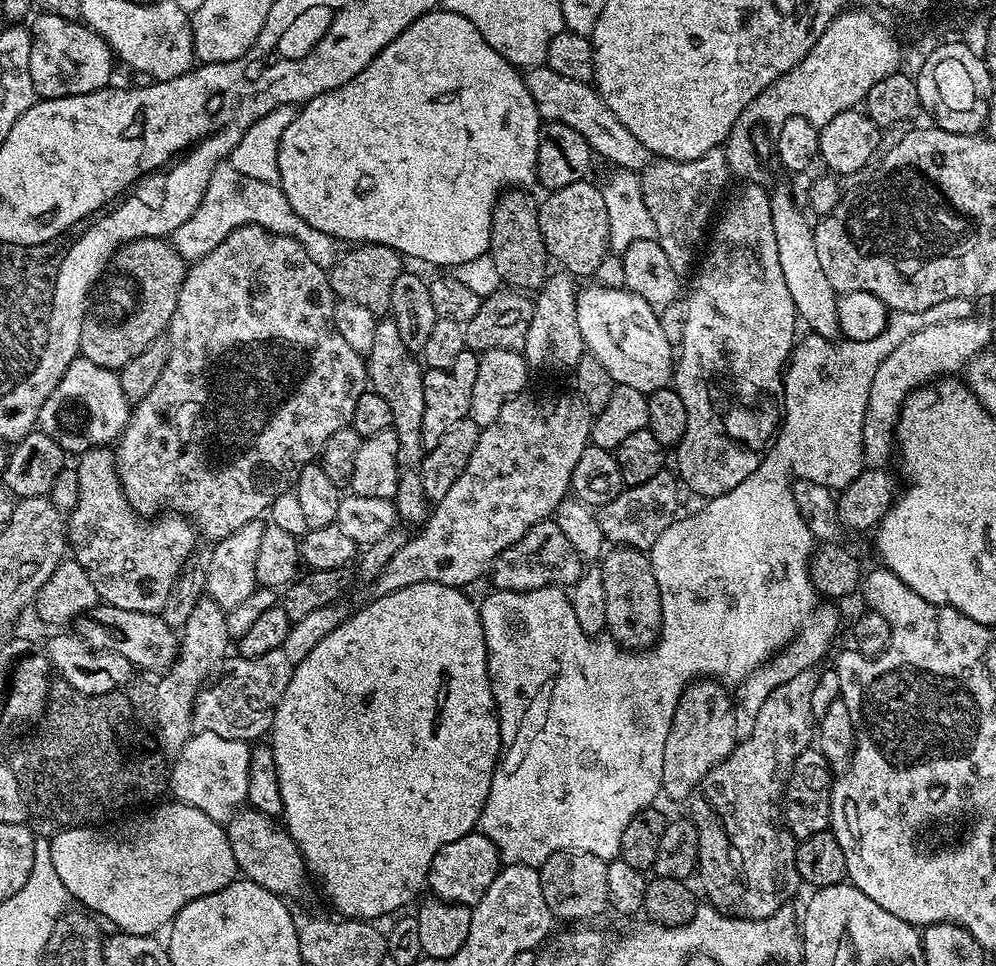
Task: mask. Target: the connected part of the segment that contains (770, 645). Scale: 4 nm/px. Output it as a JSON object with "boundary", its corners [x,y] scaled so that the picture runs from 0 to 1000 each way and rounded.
{"boundary":[[[966,306],[964,308],[954,308],[950,310],[948,313],[939,314],[938,317],[932,321],[924,323],[897,323],[893,322],[892,325],[892,335],[886,342],[886,346],[882,346],[882,350],[877,352],[853,352],[850,350],[844,351],[842,354],[839,352],[830,352],[827,348],[820,348],[818,346],[807,346],[802,349],[799,353],[799,358],[795,362],[795,367],[788,380],[787,387],[785,390],[785,438],[771,465],[767,470],[767,476],[761,482],[761,487],[757,487],[757,491],[753,491],[753,495],[749,495],[745,499],[741,499],[741,503],[737,503],[737,507],[733,507],[727,513],[720,513],[718,516],[712,517],[711,522],[708,526],[703,526],[700,528],[696,534],[684,533],[682,536],[675,539],[673,545],[669,545],[669,549],[665,549],[665,553],[661,553],[661,561],[657,561],[657,565],[653,568],[653,579],[655,582],[655,589],[657,590],[657,598],[661,598],[661,615],[663,616],[663,622],[665,623],[665,644],[663,645],[663,657],[659,659],[658,667],[650,673],[628,673],[618,666],[617,663],[613,660],[602,660],[597,664],[596,667],[592,659],[585,654],[584,650],[580,648],[580,643],[576,638],[576,627],[573,626],[571,621],[571,614],[567,612],[565,608],[562,607],[551,607],[548,609],[541,609],[540,611],[532,611],[531,613],[508,613],[505,611],[494,611],[491,612],[491,617],[487,619],[486,622],[481,622],[480,628],[482,630],[482,643],[484,644],[484,656],[488,663],[488,673],[490,674],[490,701],[494,707],[494,722],[498,728],[498,742],[502,744],[502,765],[504,767],[504,777],[502,781],[502,786],[498,789],[498,796],[494,802],[494,808],[492,810],[492,822],[488,826],[486,831],[486,837],[482,844],[482,852],[480,854],[480,859],[488,867],[492,867],[492,872],[496,872],[496,876],[500,880],[503,891],[506,894],[532,894],[535,896],[541,896],[544,892],[548,892],[548,888],[552,888],[552,884],[563,880],[606,880],[602,878],[610,878],[609,885],[614,888],[621,887],[622,877],[624,876],[624,859],[629,859],[629,854],[632,853],[633,847],[637,847],[637,843],[641,843],[641,839],[646,836],[656,835],[660,831],[659,820],[664,819],[663,811],[665,810],[665,781],[667,780],[667,773],[669,772],[669,760],[673,760],[675,755],[675,744],[677,743],[677,735],[681,731],[683,726],[683,719],[686,718],[687,713],[691,711],[692,708],[702,705],[704,702],[716,702],[722,707],[728,710],[739,710],[742,709],[749,701],[752,700],[759,692],[763,690],[764,687],[774,683],[784,671],[787,671],[794,663],[799,658],[800,654],[807,649],[810,641],[815,636],[815,630],[820,628],[821,625],[821,614],[814,602],[814,594],[811,592],[812,580],[815,577],[817,570],[817,560],[813,549],[809,545],[809,540],[805,540],[805,532],[801,532],[801,524],[797,520],[795,514],[795,499],[796,494],[805,497],[815,497],[819,501],[824,501],[830,505],[836,507],[846,507],[851,504],[853,499],[857,499],[861,495],[861,491],[866,489],[869,481],[867,478],[867,467],[865,466],[865,441],[867,440],[867,430],[869,429],[869,416],[873,412],[873,395],[878,395],[878,387],[882,383],[884,376],[891,371],[898,362],[902,362],[902,358],[906,358],[906,354],[910,354],[910,350],[914,350],[914,346],[920,346],[922,342],[928,342],[932,337],[938,337],[938,335],[953,333],[953,331],[966,331],[972,330],[979,326],[980,321],[978,321],[979,312],[973,306]]]}

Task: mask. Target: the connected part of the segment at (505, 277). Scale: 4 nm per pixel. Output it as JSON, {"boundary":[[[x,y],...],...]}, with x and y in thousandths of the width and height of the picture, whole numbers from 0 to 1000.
{"boundary":[[[530,197],[503,198],[494,218],[494,237],[492,238],[492,264],[496,267],[496,275],[500,275],[503,291],[511,298],[523,300],[542,299],[547,287],[552,282],[552,276],[550,276],[552,266],[546,254],[544,238],[540,230],[540,222],[542,220],[540,207],[539,204],[534,204],[532,200],[533,198]]]}

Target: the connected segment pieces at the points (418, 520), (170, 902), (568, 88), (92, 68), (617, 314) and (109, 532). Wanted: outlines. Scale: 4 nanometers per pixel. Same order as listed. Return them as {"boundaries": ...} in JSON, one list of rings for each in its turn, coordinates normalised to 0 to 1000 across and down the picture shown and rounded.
{"boundaries":[[[[392,329],[379,330],[376,358],[367,365],[367,376],[372,405],[384,408],[384,413],[392,420],[392,433],[394,434],[392,445],[400,453],[400,470],[398,471],[400,503],[396,514],[398,533],[407,543],[425,543],[432,533],[432,519],[428,513],[428,507],[424,507],[424,495],[422,494],[422,483],[428,467],[424,449],[424,424],[428,424],[427,382],[416,365],[408,362],[404,354],[404,346]]],[[[172,831],[161,833],[158,839],[161,845],[156,845],[155,851],[147,851],[147,855],[139,859],[135,867],[92,867],[90,863],[73,861],[52,867],[50,888],[54,888],[54,901],[58,909],[62,909],[62,917],[66,917],[69,929],[75,935],[77,932],[80,935],[77,937],[83,938],[89,945],[97,949],[105,948],[110,955],[116,957],[112,959],[119,964],[136,969],[152,969],[160,966],[161,960],[164,962],[172,958],[183,938],[231,917],[238,898],[230,883],[229,863],[223,859],[222,850],[203,843],[203,839],[190,832]]],[[[548,68],[529,71],[525,81],[536,101],[536,110],[543,125],[564,126],[580,135],[580,139],[584,139],[584,143],[588,143],[588,147],[594,152],[595,158],[599,163],[607,161],[608,165],[615,166],[619,175],[645,176],[652,170],[653,158],[649,151],[645,151],[645,147],[641,147],[641,143],[637,143],[637,139],[633,139],[633,135],[624,130],[624,126],[620,126],[616,114],[612,114],[610,107],[603,101],[594,87],[564,81],[564,77],[556,77],[556,72]]],[[[50,11],[43,16],[30,25],[30,81],[37,100],[53,104],[109,90],[114,55],[108,45],[83,23],[56,17]]],[[[626,296],[619,298],[587,298],[581,299],[579,308],[580,336],[586,359],[593,367],[599,369],[608,379],[615,399],[628,398],[648,408],[670,402],[677,393],[677,357],[670,352],[668,343],[663,336],[660,320],[654,319],[649,312],[641,308],[641,304],[632,302]]],[[[111,463],[91,464],[88,468],[79,469],[78,478],[75,477],[74,483],[78,491],[78,524],[74,524],[74,528],[67,531],[66,541],[68,543],[68,562],[70,564],[71,575],[82,586],[82,590],[86,590],[86,594],[90,594],[90,602],[94,602],[94,611],[98,611],[101,622],[103,624],[121,629],[122,631],[135,631],[136,634],[155,634],[158,636],[164,635],[167,627],[167,619],[171,619],[171,611],[175,611],[177,600],[181,593],[185,591],[190,583],[189,575],[193,571],[193,566],[199,560],[199,552],[184,534],[180,532],[169,532],[166,538],[161,538],[158,542],[144,542],[142,535],[131,524],[131,520],[127,516],[127,511],[120,502],[120,496],[116,490],[116,473]]]]}

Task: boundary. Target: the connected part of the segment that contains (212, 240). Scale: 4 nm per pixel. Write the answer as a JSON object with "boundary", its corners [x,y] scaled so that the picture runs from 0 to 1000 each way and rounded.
{"boundary":[[[222,168],[216,174],[195,223],[173,240],[171,251],[183,269],[192,271],[211,262],[235,237],[247,232],[261,233],[269,240],[295,245],[311,263],[312,269],[326,280],[333,275],[339,264],[339,255],[333,244],[315,237],[296,222],[278,189],[245,182],[230,168]]]}

